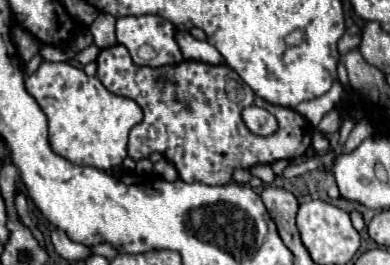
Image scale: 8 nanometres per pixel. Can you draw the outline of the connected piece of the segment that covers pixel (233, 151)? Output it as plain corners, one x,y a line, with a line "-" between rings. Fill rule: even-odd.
124,45
102,49
96,63
98,63
98,79
104,83
104,87
108,91
114,91
114,95
122,95
122,97
136,101
144,113
142,123
134,125
130,131
128,155
134,161
138,161
138,159
144,159
150,153
158,151
168,161
172,161
176,165
180,179
186,183
200,181
206,185
224,185
224,183
232,181
234,169
250,169
254,165
270,165
270,163
280,161
280,159
298,159
306,153
306,149
312,143
312,125
302,115
298,115
292,109
278,107
278,105
272,105
272,103
260,99
240,79
240,75
236,71
232,71
228,65
208,65
208,63
200,63
200,61
182,61
178,65
164,65
158,69
138,67
132,63
-
250,105
262,107
276,117
276,121
278,121
276,133
262,137
262,135
254,135
244,125
242,109
250,107

